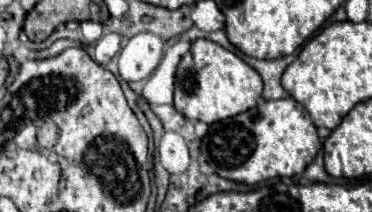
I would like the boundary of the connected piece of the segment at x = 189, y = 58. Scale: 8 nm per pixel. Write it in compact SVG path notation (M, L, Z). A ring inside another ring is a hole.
M194 40L188 54L178 64L174 108L178 108L178 112L182 112L182 116L186 116L188 120L212 124L254 108L260 96L262 78L258 76L258 72L254 72L254 68L250 68L234 52L224 50L212 40Z

